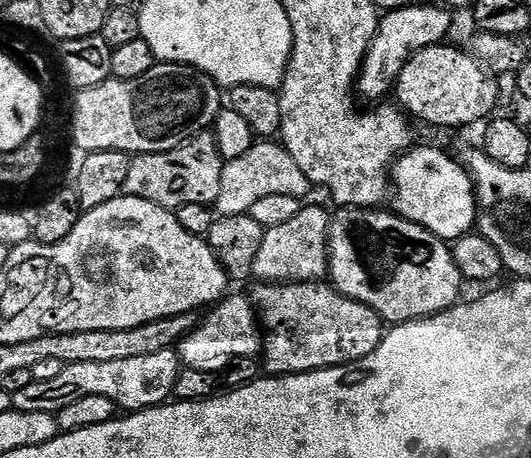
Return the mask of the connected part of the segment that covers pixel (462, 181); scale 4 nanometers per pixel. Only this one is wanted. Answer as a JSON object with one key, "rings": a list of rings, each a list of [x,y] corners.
{"rings":[[[415,145],[411,150],[403,152],[396,158],[395,166],[392,168],[390,186],[393,190],[389,195],[389,203],[392,203],[390,206],[394,214],[429,229],[429,233],[433,233],[437,238],[454,241],[476,230],[478,207],[475,201],[475,182],[466,166],[460,160],[458,163],[453,156],[446,155],[441,148]]]}

